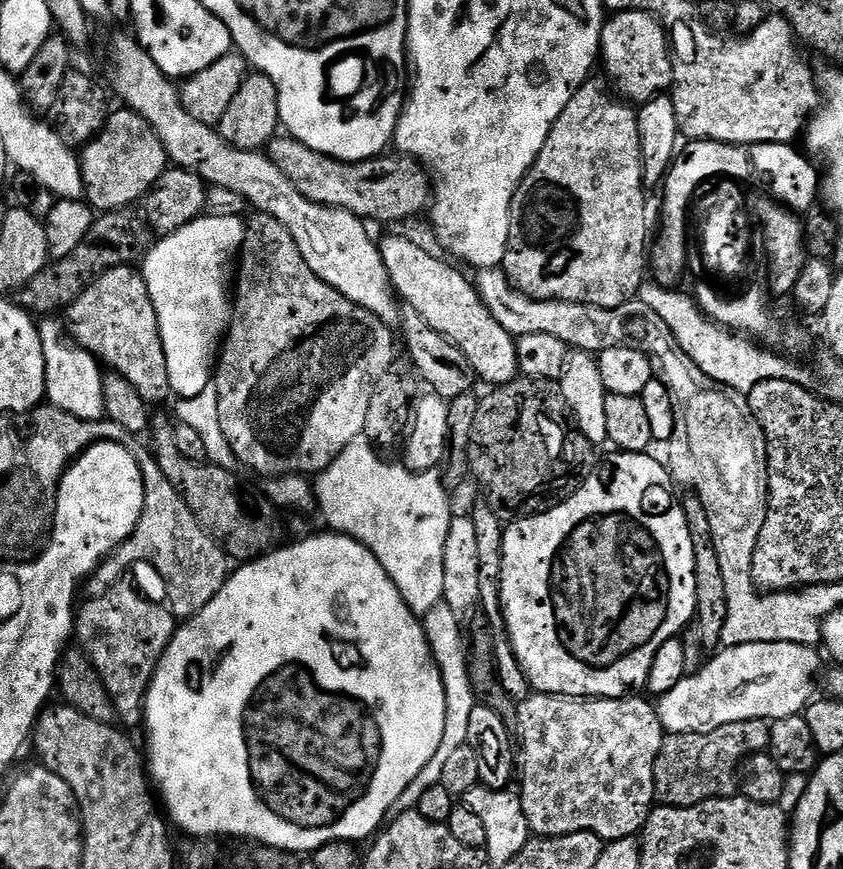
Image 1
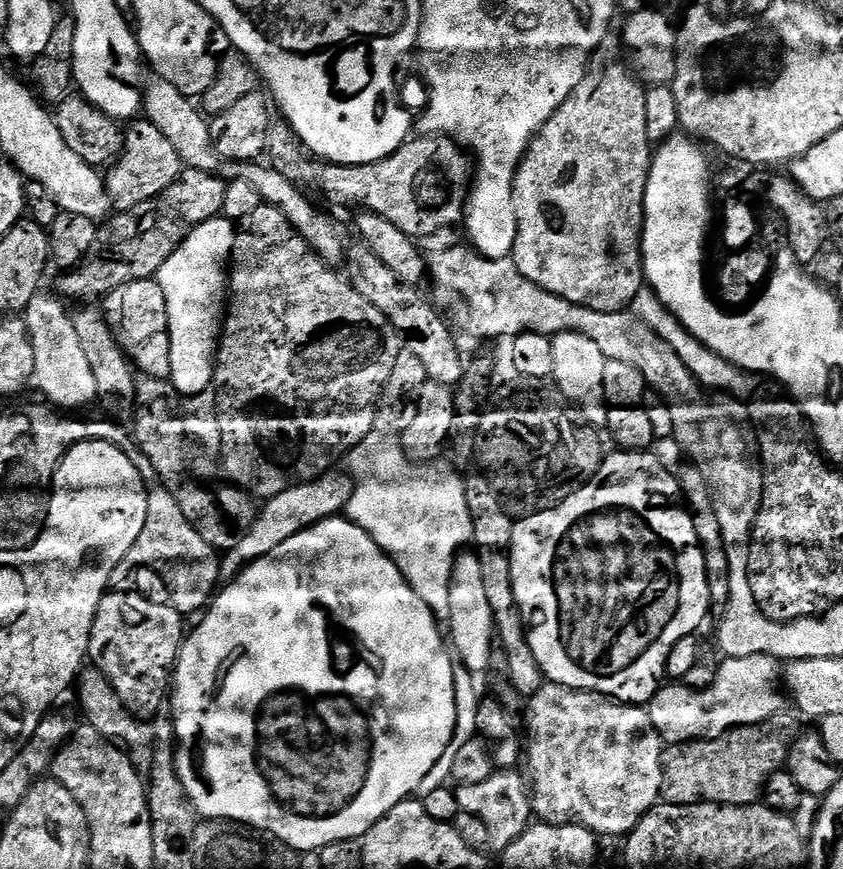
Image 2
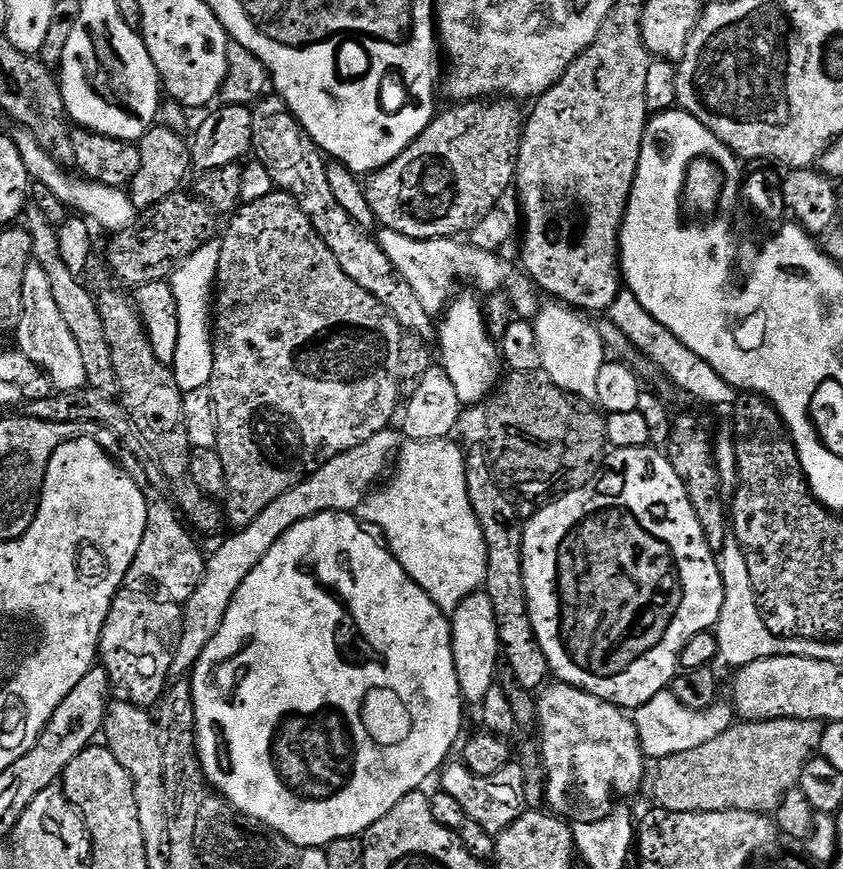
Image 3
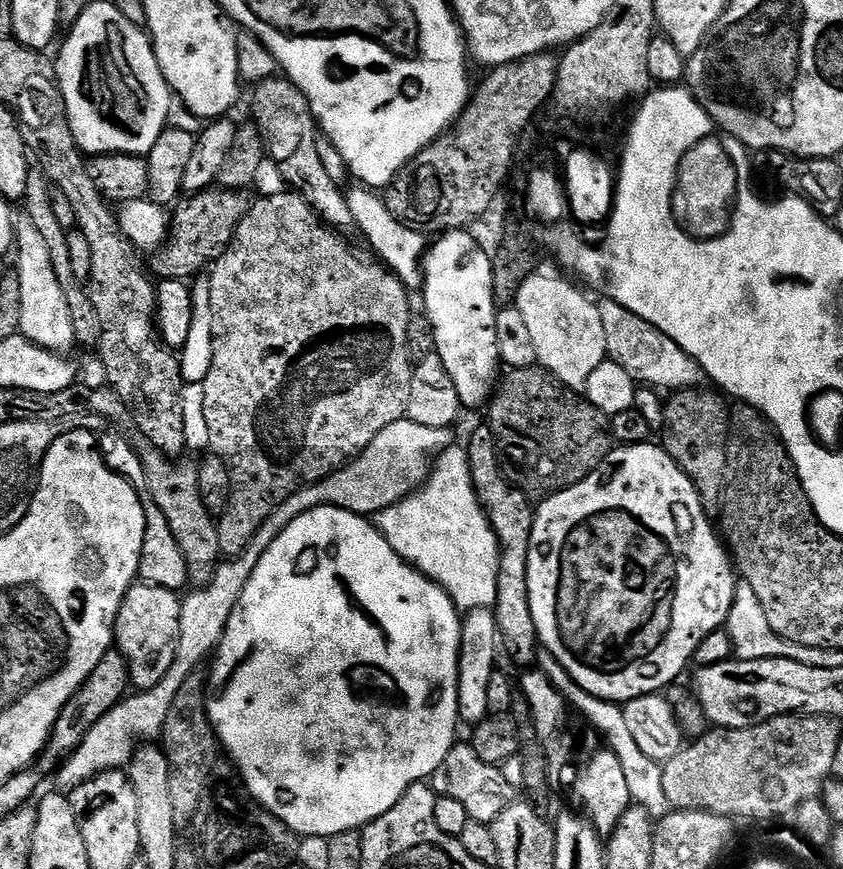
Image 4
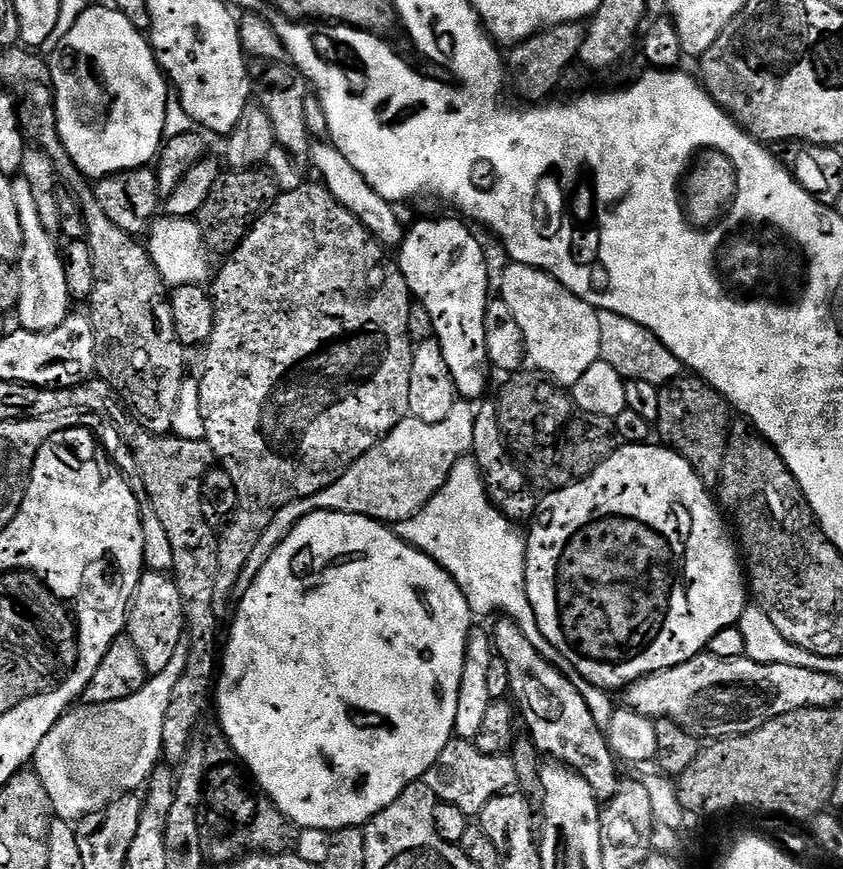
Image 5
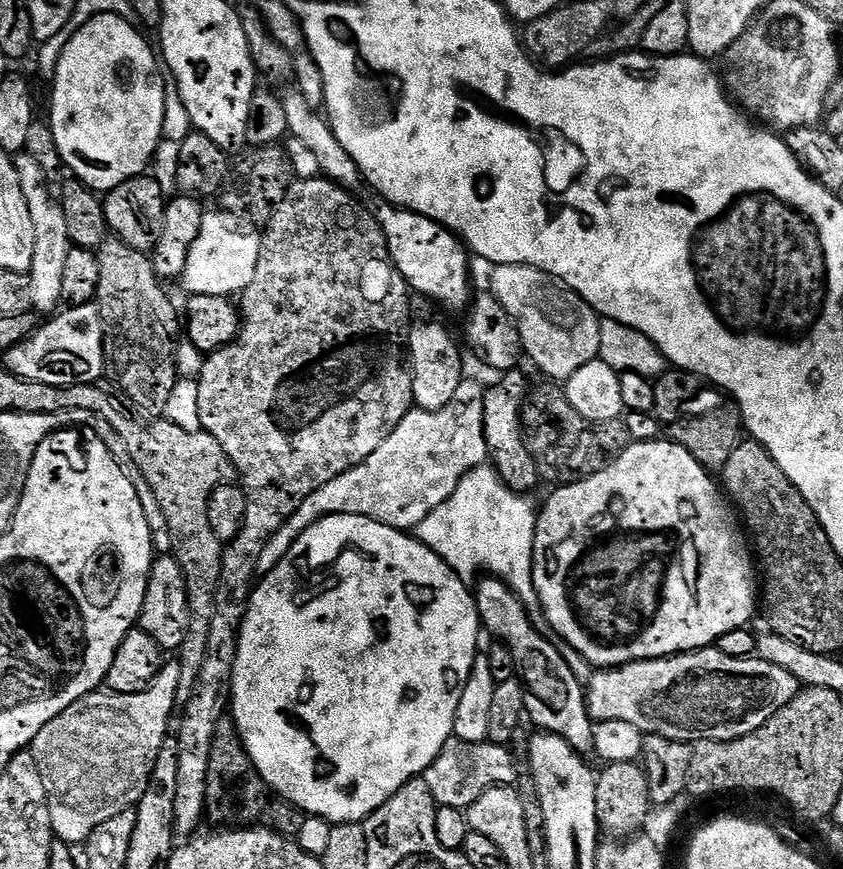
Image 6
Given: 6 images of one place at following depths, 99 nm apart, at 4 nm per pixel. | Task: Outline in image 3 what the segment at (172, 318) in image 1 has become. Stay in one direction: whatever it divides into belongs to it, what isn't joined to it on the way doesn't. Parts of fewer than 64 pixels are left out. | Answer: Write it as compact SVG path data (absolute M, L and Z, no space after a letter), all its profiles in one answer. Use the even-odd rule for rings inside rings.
M219 243L203 244L198 250L186 258L170 277L174 290L174 302L178 302L178 354L174 354L174 362L170 366L181 392L193 394L196 390L209 387L214 370L214 289L216 287L216 271L220 265Z

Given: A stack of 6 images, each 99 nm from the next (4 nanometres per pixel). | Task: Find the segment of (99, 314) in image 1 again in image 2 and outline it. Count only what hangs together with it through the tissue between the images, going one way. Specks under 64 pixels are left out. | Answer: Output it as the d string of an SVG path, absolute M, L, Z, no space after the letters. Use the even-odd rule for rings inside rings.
M135 280L118 286L102 301L102 313L109 330L116 336L121 351L134 365L137 373L168 380L170 370L170 326L166 314L166 294L155 280Z

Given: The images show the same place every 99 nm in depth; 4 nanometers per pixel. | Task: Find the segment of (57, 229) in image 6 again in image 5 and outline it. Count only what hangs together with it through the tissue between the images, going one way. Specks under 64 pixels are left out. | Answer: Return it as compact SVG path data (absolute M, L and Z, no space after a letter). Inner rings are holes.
M24 175L12 180L14 202L18 206L18 222L22 222L22 250L18 257L18 267L22 278L22 294L14 309L20 315L19 327L26 332L49 332L70 315L70 297L66 286L66 270L61 245L56 245L57 237L47 232L38 215L33 191Z

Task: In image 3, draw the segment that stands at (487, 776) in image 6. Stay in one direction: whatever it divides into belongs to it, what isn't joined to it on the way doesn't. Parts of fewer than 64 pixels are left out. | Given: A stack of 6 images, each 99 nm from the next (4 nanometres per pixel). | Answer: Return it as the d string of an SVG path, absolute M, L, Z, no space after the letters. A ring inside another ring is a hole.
M463 762L452 763L445 763L439 773L439 787L457 800L461 804L462 810L466 810L468 819L478 822L478 826L482 826L482 830L497 837L526 811L524 771L521 770L519 763L509 762L501 772L490 778L482 778L478 774L474 774Z

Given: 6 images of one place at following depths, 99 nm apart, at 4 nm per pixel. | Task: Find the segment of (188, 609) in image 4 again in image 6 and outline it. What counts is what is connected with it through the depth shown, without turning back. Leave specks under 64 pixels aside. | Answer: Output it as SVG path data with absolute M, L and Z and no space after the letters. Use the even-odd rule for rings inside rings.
M465 378L458 386L454 398L450 398L450 402L442 406L442 410L427 412L416 408L408 412L406 418L402 418L402 422L398 422L398 426L386 438L386 442L382 442L382 446L378 446L378 450L370 454L370 458L338 474L334 482L326 482L326 486L314 490L314 494L310 494L310 498L306 498L302 506L298 506L298 510L294 510L294 514L286 517L282 526L274 530L270 542L266 542L262 549L262 558L258 558L257 577L263 578L270 570L274 570L274 566L278 566L278 562L282 562L286 554L290 554L290 546L298 542L302 533L314 526L314 522L327 516L361 516L374 522L382 522L391 528L415 530L426 518L426 514L430 514L430 510L438 510L438 506L442 506L442 502L446 502L446 498L450 498L454 490L458 490L458 482L462 482L462 478L471 468L477 468L488 460L484 433L485 391L485 385L480 385L472 378ZM176 662L165 663L154 678L152 685L138 694L116 695L115 692L97 690L89 696L83 696L74 702L62 714L58 714L34 738L30 746L37 768L41 771L45 782L48 805L50 806L50 822L57 841L69 846L83 845L102 826L102 822L110 822L122 810L135 808L142 794L146 794L150 774L154 770L154 762L158 762L158 750L162 750L162 742L169 739L168 719L172 711L177 711L178 682L180 681L180 665Z

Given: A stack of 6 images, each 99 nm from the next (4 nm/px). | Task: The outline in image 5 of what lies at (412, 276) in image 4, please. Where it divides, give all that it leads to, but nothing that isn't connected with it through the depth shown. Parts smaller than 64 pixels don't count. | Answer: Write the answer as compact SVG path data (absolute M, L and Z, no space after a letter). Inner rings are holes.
M316 142L309 147L306 153L307 159L312 159L312 164L316 167L319 179L330 194L334 194L334 198L338 202L342 202L342 206L346 206L346 210L350 210L350 214L354 214L354 218L358 218L358 222L362 222L362 226L366 226L366 230L370 230L370 234L375 240L379 240L385 246L399 245L404 238L406 231L405 225L400 225L400 220L396 217L396 212L389 201L381 198L375 190L367 184L362 178L362 174L358 174L358 170L354 170L354 166L350 166L350 161L341 154L336 145L331 142Z

